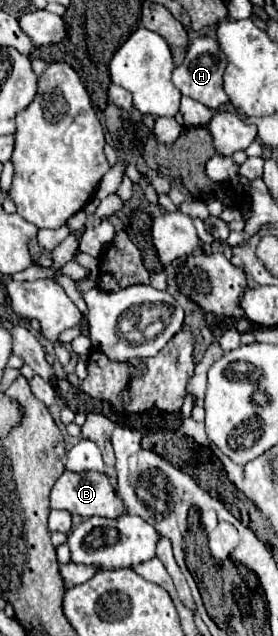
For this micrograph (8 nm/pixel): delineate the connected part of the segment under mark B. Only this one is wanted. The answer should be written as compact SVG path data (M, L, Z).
M65 471L57 483L51 489L51 509L65 509L71 515L81 515L81 517L109 517L109 519L119 519L127 515L127 505L117 493L117 483L99 471L91 473L75 473L75 471Z

